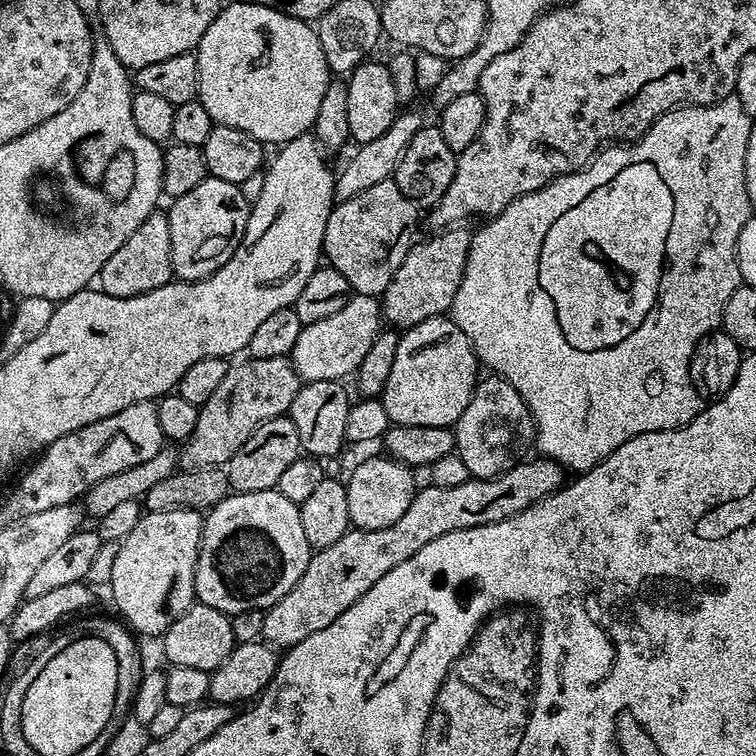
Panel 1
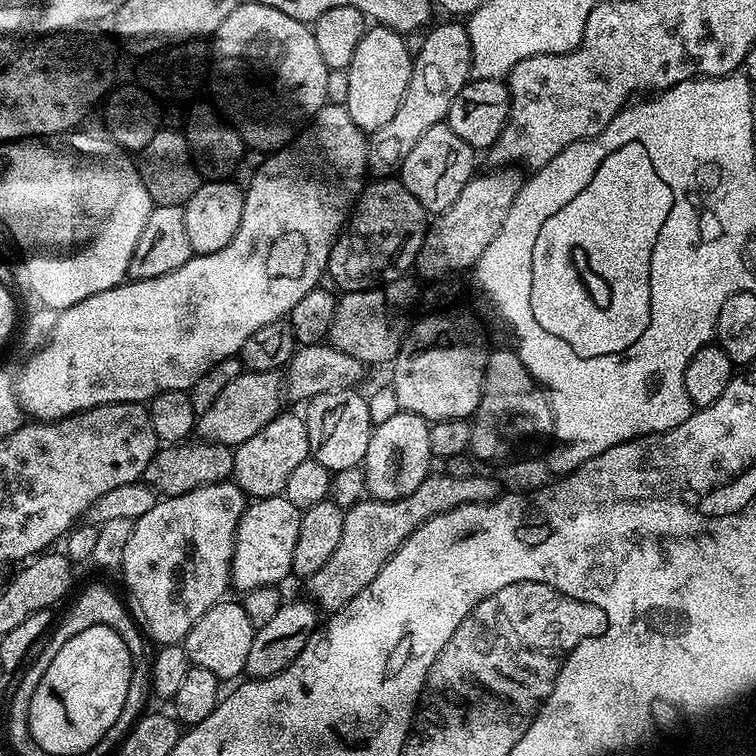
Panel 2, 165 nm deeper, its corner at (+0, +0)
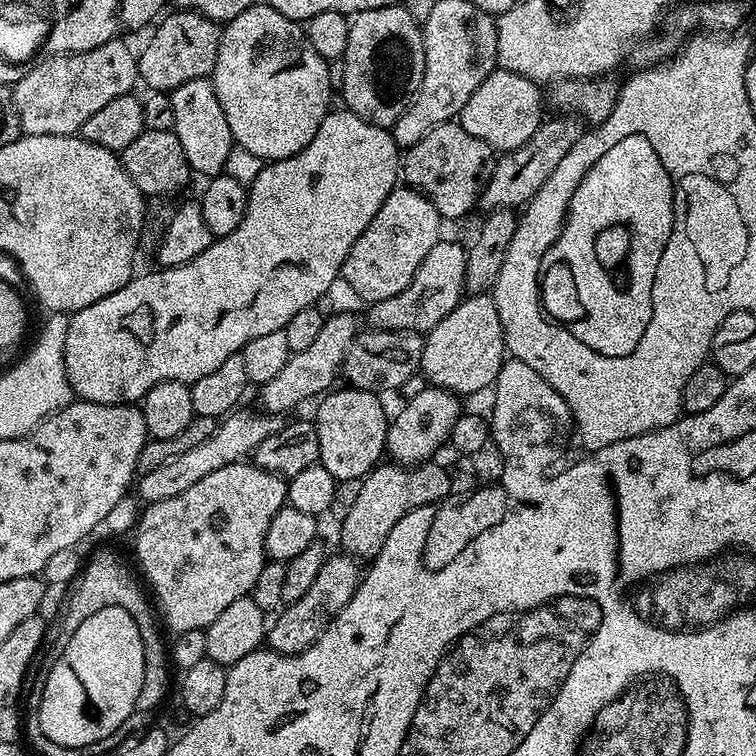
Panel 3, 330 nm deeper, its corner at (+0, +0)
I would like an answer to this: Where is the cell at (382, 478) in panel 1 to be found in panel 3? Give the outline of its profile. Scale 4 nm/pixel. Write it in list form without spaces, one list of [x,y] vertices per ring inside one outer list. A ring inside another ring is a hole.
[[[431,386],[422,390],[422,394],[405,400],[404,409],[397,416],[391,417],[386,434],[386,452],[395,463],[401,466],[415,466],[431,461],[432,456],[443,444],[452,439],[454,422],[458,422],[462,411],[461,397],[445,388]]]

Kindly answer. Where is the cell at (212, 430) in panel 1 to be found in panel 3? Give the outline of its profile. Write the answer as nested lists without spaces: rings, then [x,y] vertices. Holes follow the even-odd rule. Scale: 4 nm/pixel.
[[[379,330],[361,331],[353,340],[350,350],[346,350],[344,361],[340,364],[342,373],[349,385],[358,390],[375,392],[399,389],[407,379],[420,372],[424,336],[419,332],[381,332]]]

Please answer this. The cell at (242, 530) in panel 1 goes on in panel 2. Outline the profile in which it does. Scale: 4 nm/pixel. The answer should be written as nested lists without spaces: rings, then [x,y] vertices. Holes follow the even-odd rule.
[[[283,494],[256,500],[245,507],[238,522],[232,555],[230,584],[233,589],[240,588],[241,593],[246,593],[258,586],[276,586],[281,583],[279,580],[289,579],[301,515],[301,509],[292,505]]]

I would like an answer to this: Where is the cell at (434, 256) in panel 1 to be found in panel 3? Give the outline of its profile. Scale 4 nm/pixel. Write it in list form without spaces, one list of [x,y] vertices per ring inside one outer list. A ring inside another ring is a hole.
[[[556,114],[551,118],[545,119],[534,130],[534,134],[522,146],[518,146],[512,152],[503,153],[497,159],[494,170],[490,174],[484,191],[480,193],[478,201],[479,207],[484,210],[495,210],[498,208],[519,209],[527,205],[529,200],[542,190],[542,182],[554,174],[554,169],[570,154],[574,142],[578,142],[586,131],[585,121],[572,114]]]

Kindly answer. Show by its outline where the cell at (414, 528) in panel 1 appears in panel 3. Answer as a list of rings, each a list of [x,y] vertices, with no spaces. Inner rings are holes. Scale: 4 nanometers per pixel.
[[[381,462],[362,480],[362,491],[350,506],[350,514],[339,521],[340,544],[347,555],[360,562],[371,561],[380,553],[390,530],[414,510],[422,506],[437,505],[447,501],[452,492],[452,480],[437,462],[425,462],[412,467],[395,462]]]

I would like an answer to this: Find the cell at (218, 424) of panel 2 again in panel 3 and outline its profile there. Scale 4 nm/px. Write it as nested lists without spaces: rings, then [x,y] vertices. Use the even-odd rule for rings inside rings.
[[[340,312],[337,316],[329,315],[325,319],[322,331],[318,333],[318,338],[308,349],[293,352],[288,357],[286,366],[282,366],[282,371],[274,378],[270,378],[270,382],[259,385],[261,404],[259,407],[268,414],[285,414],[284,412],[290,411],[291,408],[296,407],[303,400],[310,399],[311,396],[323,397],[337,383],[335,380],[336,376],[338,380],[340,364],[344,361],[346,350],[350,350],[357,335],[356,320],[350,313]]]

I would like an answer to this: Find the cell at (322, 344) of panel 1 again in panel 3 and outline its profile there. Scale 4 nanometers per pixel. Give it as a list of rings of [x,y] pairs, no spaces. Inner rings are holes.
[[[442,238],[422,258],[422,266],[414,274],[410,286],[402,290],[402,294],[394,294],[394,298],[386,298],[382,302],[371,305],[367,309],[368,320],[373,329],[381,332],[419,332],[426,334],[450,314],[460,304],[465,295],[464,279],[466,278],[466,262],[468,253],[465,245],[455,244],[448,238]]]

